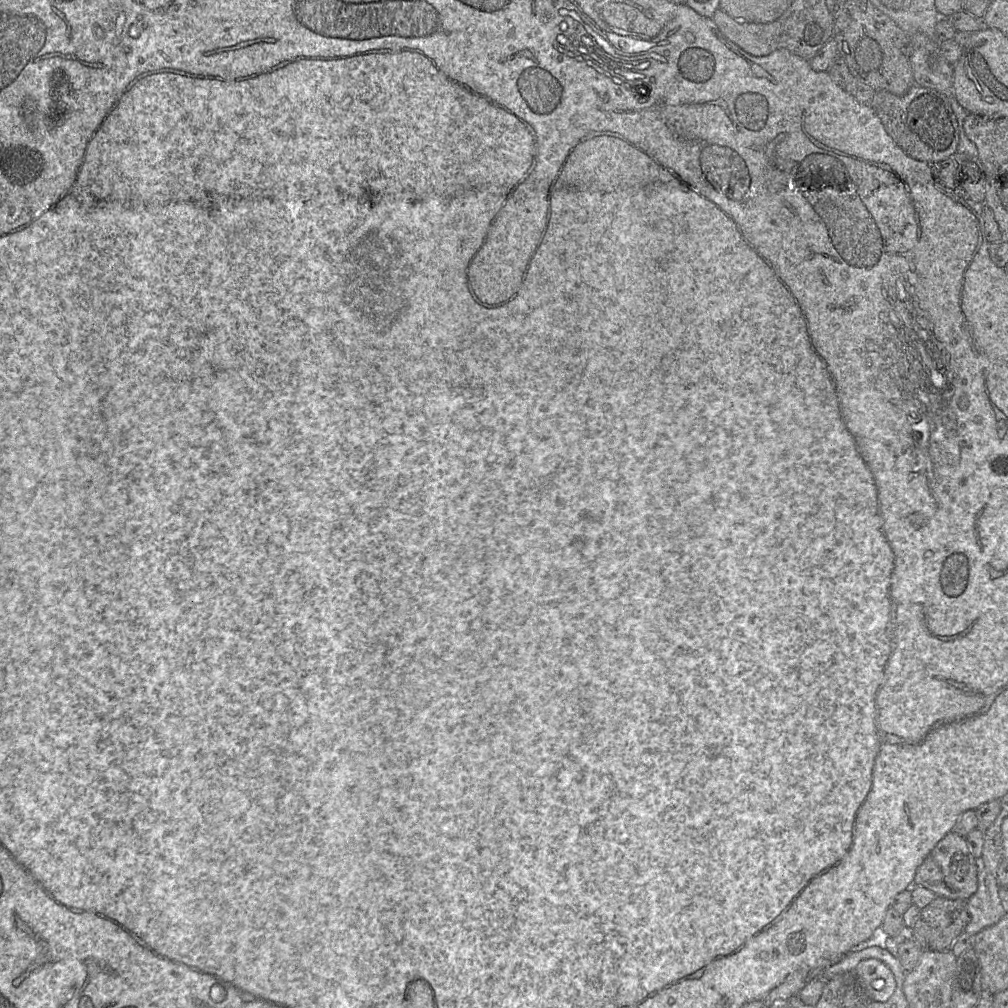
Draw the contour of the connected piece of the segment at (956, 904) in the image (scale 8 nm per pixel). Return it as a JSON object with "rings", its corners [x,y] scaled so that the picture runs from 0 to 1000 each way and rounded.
{"rings":[[[930,889],[914,902],[903,928],[916,942],[939,943],[962,914],[959,893]]]}

